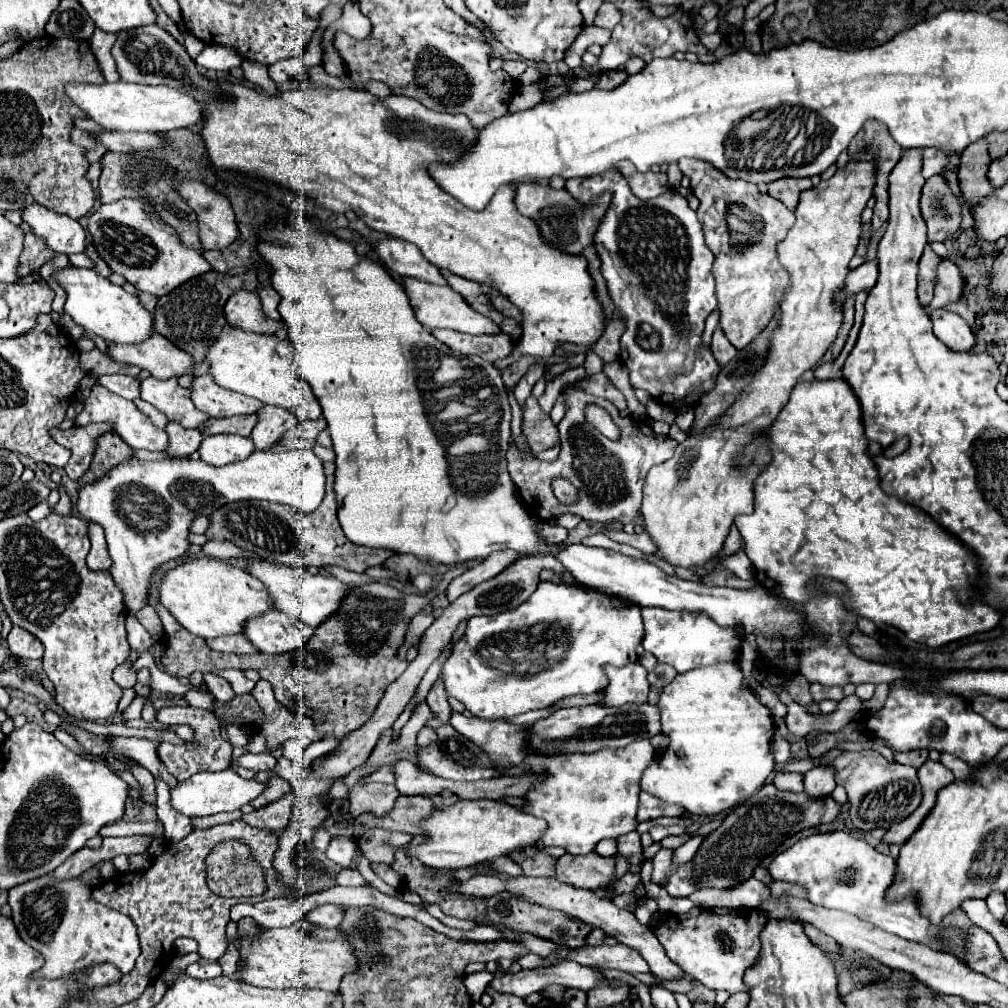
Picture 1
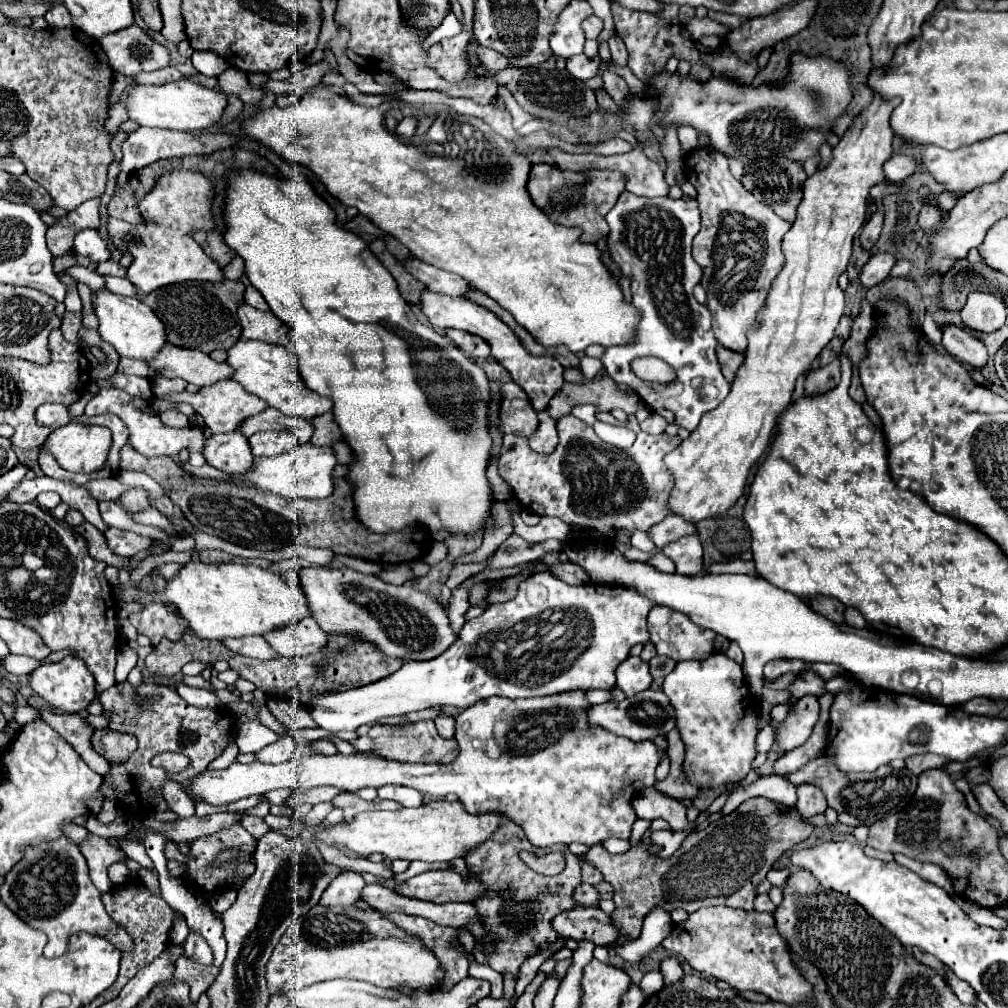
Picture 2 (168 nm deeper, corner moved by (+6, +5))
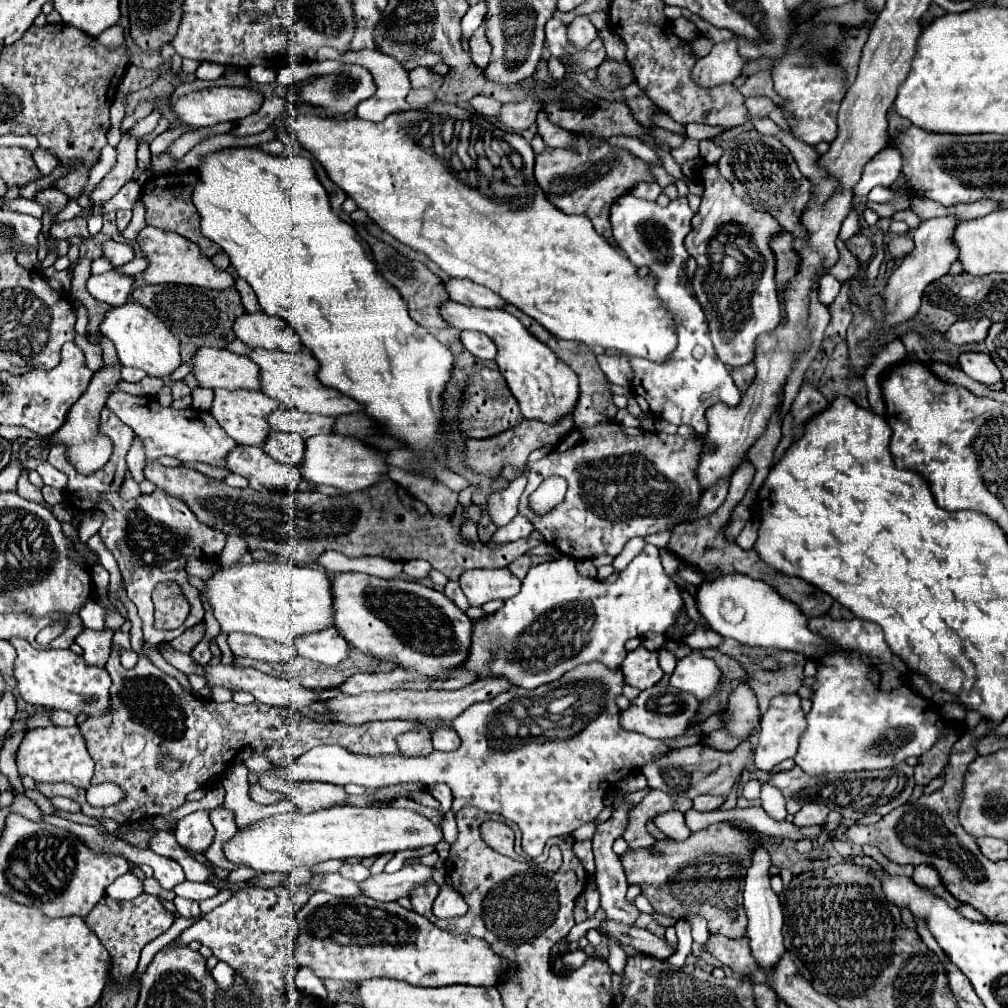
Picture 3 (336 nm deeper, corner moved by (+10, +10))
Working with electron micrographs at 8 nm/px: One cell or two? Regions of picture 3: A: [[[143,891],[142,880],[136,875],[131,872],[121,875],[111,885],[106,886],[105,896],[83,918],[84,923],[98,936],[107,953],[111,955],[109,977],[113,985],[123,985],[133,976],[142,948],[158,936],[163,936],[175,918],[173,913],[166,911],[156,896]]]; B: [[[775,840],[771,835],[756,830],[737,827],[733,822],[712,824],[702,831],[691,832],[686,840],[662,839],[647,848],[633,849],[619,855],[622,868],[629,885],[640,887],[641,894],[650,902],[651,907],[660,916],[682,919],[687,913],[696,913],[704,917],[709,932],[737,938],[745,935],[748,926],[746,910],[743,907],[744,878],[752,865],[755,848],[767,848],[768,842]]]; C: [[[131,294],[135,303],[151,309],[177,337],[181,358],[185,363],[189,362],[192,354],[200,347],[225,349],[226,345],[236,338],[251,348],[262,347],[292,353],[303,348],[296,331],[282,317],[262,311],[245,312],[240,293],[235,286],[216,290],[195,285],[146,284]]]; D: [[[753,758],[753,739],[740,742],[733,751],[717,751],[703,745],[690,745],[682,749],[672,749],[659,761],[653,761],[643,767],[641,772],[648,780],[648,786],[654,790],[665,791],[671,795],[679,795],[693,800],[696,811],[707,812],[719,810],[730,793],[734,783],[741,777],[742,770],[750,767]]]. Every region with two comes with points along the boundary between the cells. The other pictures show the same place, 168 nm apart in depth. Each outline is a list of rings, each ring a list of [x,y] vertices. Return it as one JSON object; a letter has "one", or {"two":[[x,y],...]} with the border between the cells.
{"A":{"two":[[143,892],[135,897],[124,900],[105,896]]},"B":"one","C":{"two":[[245,312],[240,314],[233,322],[232,329],[237,337]]},"D":{"two":[[724,798],[714,794],[699,794],[693,800]]}}

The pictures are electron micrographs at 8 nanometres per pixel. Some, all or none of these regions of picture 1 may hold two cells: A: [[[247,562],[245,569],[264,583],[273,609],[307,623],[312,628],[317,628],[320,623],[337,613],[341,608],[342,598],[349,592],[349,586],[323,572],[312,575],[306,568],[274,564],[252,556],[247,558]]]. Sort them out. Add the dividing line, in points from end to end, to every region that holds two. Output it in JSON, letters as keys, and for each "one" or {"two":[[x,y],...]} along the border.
{"A":"one"}

